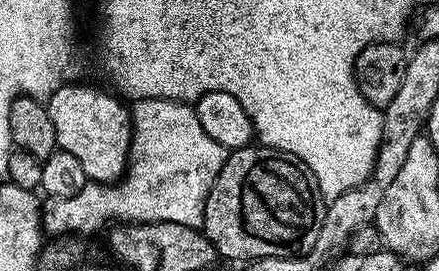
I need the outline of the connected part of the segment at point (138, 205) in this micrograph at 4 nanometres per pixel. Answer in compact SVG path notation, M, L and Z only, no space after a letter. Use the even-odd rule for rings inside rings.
M161 99L139 100L132 104L131 147L128 164L116 185L88 182L75 196L47 197L42 202L41 223L46 234L59 237L81 233L89 235L110 223L143 224L145 222L173 222L182 226L202 228L205 199L227 161L228 150L202 130L194 106L188 102Z

